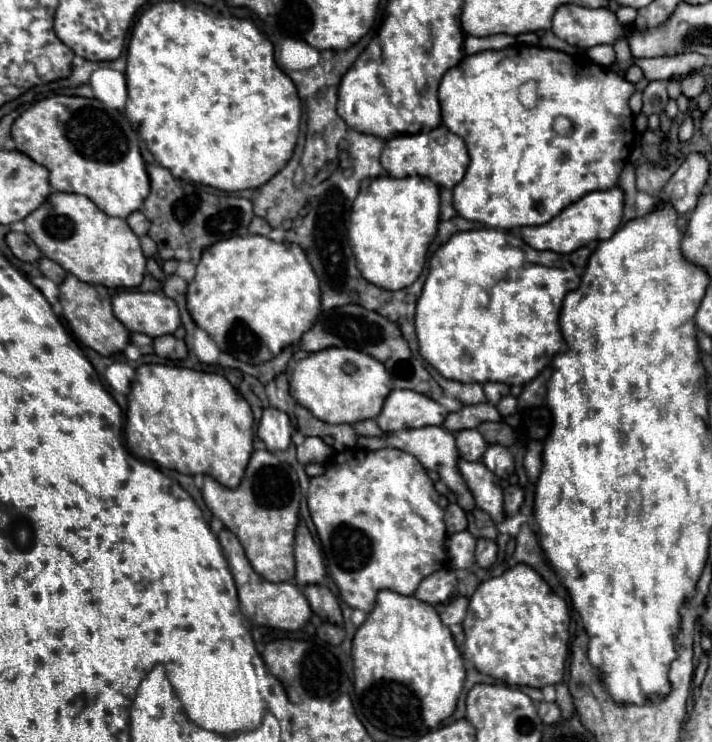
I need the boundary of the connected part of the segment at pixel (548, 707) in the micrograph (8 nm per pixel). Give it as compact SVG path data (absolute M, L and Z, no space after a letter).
M542 701L542 703L538 705L538 715L540 715L540 719L542 719L546 725L554 725L554 723L560 721L560 709L558 709L556 703L546 703L546 701Z

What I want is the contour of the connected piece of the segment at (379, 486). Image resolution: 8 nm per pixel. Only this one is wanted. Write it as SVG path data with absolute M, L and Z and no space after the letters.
M348 449L336 453L326 473L310 479L308 507L310 517L316 525L318 539L322 543L328 573L340 589L340 597L352 609L370 613L374 609L376 595L384 589L400 595L412 595L420 581L446 567L446 527L444 511L438 505L440 495L436 493L432 479L426 475L418 459L400 449Z

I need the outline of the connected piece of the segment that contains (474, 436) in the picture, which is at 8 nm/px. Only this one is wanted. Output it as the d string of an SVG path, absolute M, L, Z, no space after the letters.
M464 429L456 435L456 447L458 447L462 459L480 461L488 443L482 439L482 435L476 429Z

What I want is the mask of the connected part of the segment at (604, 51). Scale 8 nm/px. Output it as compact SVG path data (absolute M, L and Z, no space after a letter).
M596 45L596 47L590 47L588 49L588 57L594 63L602 65L602 67L610 67L610 65L616 63L616 55L614 55L612 45Z

